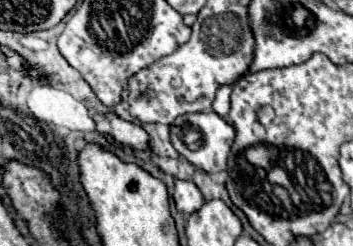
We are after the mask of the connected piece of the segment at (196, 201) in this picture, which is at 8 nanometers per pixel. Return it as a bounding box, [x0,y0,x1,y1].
[174,180,204,214]

